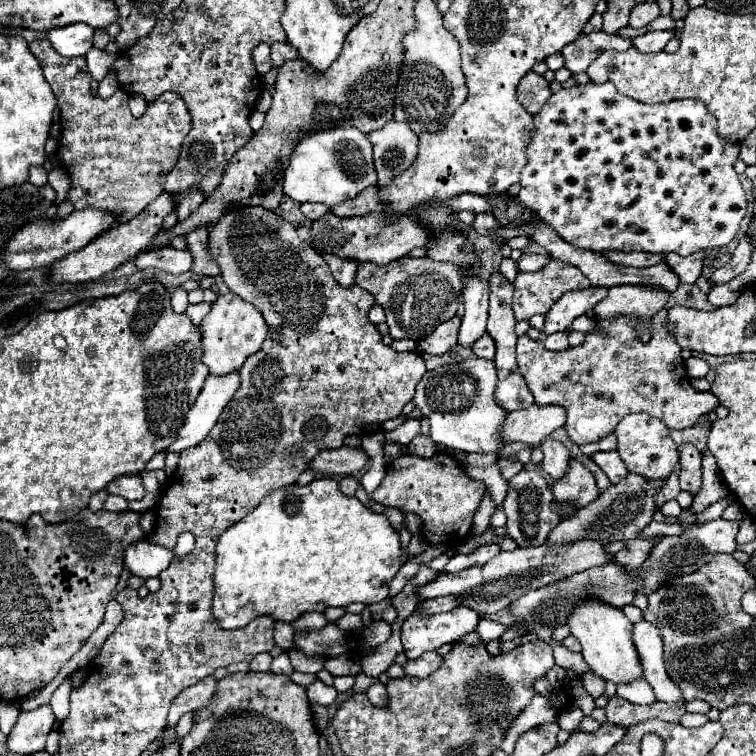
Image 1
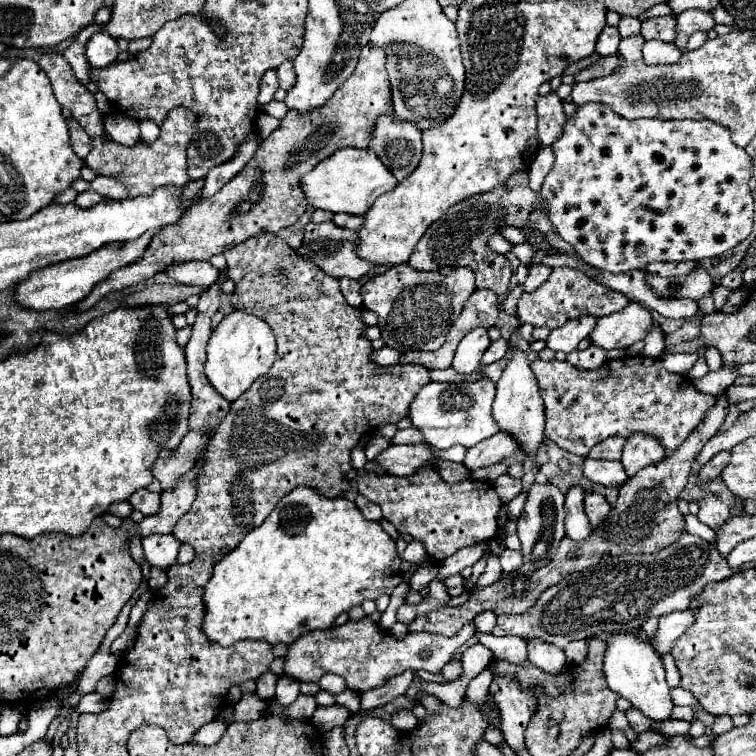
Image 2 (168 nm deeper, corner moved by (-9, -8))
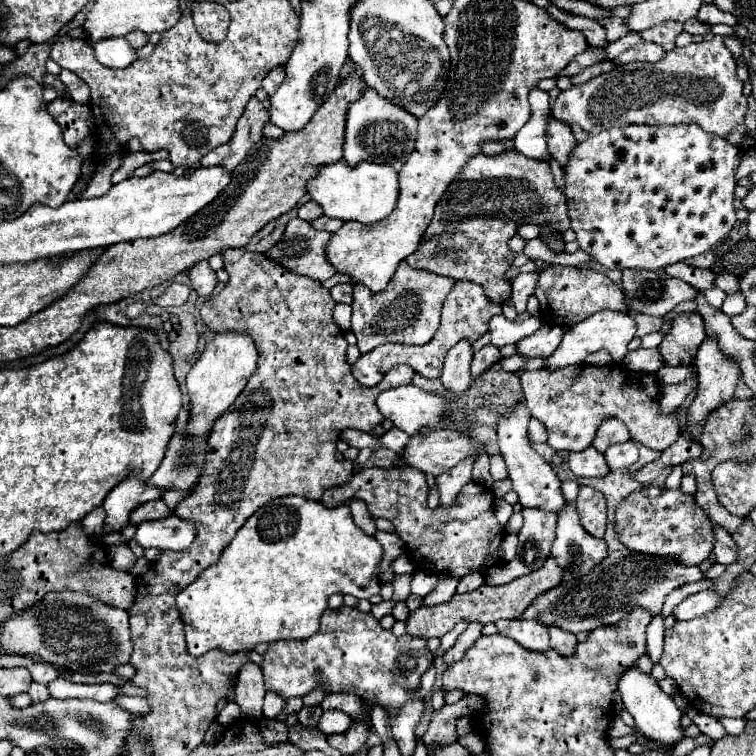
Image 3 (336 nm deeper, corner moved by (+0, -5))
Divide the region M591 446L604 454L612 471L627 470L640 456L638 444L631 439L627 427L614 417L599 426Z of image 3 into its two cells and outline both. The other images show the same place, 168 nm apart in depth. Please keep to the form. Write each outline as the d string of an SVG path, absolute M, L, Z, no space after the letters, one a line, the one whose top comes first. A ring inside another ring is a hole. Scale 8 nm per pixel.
M611 417L610 419L605 419L601 426L599 426L591 446L601 454L605 454L610 446L627 442L630 439L631 435L625 424Z
M632 439L627 440L627 442L615 444L606 450L604 456L609 469L612 471L627 470L631 464L635 464L638 461L640 456L638 444Z

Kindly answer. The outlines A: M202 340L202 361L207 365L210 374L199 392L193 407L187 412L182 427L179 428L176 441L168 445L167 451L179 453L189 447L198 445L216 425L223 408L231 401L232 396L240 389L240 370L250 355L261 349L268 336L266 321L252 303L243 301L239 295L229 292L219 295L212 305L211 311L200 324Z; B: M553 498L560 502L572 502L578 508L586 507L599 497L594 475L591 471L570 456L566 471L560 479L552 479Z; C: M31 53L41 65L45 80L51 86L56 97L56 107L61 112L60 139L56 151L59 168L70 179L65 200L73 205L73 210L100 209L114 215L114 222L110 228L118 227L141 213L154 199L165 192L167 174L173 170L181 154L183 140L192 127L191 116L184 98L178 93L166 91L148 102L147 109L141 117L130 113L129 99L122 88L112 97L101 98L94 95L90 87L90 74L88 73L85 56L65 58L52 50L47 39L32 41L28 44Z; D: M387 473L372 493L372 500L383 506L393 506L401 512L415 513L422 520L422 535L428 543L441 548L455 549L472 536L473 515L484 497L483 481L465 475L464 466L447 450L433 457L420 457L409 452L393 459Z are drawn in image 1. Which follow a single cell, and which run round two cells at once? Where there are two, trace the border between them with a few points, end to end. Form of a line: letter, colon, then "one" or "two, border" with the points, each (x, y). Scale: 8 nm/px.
A: two, border (239, 370), (232, 370), (229, 373), (217, 375), (210, 374)
B: one
C: one
D: one

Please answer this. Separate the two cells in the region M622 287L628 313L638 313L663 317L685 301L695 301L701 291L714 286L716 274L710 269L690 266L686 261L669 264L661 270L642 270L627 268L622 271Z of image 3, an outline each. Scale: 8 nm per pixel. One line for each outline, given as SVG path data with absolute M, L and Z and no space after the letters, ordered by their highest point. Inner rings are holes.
M686 261L669 264L667 267L662 268L669 276L680 278L687 284L691 284L699 291L707 291L714 286L716 274L710 269L703 269L699 267L690 266Z
M627 268L622 271L622 287L628 313L635 315L638 313L650 316L663 317L669 314L675 307L685 301L695 301L701 291L691 284L687 284L680 278L674 278L664 272L664 270L642 270L641 268Z

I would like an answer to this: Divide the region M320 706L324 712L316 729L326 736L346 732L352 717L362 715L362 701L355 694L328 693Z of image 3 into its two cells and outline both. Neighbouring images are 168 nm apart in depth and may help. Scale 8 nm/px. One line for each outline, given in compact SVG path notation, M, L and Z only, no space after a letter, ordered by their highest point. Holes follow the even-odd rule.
M328 693L321 701L320 706L323 711L339 709L350 717L360 717L362 715L362 701L355 694Z
M339 709L324 710L316 729L329 736L346 732L352 717Z

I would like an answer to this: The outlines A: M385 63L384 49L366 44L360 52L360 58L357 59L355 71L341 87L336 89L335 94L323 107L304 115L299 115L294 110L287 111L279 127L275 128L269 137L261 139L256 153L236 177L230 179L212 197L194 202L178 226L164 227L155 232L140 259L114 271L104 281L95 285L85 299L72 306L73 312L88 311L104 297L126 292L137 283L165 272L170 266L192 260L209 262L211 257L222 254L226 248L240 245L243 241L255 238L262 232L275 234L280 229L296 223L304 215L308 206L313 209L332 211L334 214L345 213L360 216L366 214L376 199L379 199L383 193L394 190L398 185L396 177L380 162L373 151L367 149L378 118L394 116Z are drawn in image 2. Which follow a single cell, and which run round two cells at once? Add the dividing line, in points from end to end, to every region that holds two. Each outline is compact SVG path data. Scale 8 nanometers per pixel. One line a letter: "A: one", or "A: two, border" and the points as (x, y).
A: two, border (366, 149), (354, 146), (339, 148), (306, 172), (299, 182), (308, 205)

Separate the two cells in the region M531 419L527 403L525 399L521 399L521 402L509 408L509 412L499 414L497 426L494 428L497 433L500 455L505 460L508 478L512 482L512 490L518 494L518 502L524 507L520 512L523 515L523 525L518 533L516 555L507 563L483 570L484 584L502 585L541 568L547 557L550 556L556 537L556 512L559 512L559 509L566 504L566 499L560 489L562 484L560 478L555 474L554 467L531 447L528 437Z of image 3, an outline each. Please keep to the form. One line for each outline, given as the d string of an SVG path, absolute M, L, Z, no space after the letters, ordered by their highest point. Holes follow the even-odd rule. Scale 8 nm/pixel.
M525 399L509 408L509 412L499 414L497 426L494 430L497 433L498 446L501 457L504 458L508 471L508 478L512 482L512 490L519 496L519 504L524 508L541 508L545 511L559 512L559 509L566 504L560 489L561 481L554 471L554 467L544 460L537 451L531 447L528 437L528 427L532 417L528 410Z
M523 508L520 513L523 515L523 525L518 533L516 555L507 563L494 565L483 570L484 584L502 585L516 580L516 578L541 568L547 557L550 556L551 547L556 537L556 513L541 508Z

